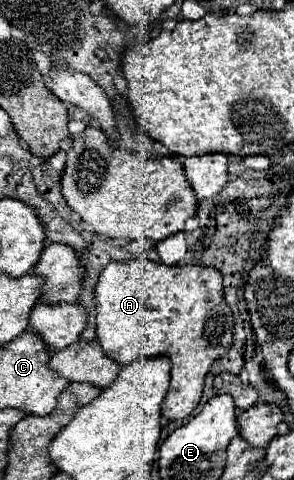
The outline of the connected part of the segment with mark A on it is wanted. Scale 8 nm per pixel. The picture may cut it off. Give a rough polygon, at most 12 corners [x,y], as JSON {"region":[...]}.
{"region":[[110,262],[96,336],[126,366],[166,356],[186,418],[234,342],[216,268]]}

